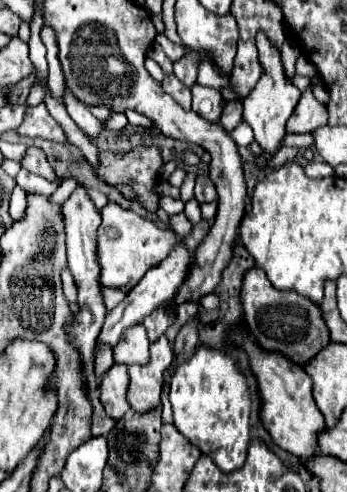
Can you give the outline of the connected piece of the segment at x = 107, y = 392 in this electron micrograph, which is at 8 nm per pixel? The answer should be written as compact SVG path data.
M115 363L101 381L101 403L107 415L113 417L115 421L131 411L129 401L127 401L127 389L129 389L127 367Z

